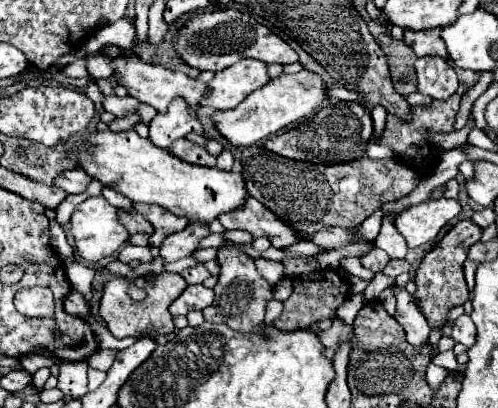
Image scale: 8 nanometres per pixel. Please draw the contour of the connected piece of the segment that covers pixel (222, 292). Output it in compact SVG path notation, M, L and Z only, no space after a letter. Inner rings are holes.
M219 247L217 261L221 265L221 273L219 273L217 284L214 287L215 299L203 311L203 317L209 323L225 323L227 327L231 327L235 331L253 333L259 325L263 325L265 305L269 299L273 299L271 285L257 273L253 259L235 247Z

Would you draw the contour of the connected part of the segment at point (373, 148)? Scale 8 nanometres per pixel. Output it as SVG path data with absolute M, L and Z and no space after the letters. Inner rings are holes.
M375 141L369 143L367 155L369 155L371 159L393 159L393 151L389 151L385 145L377 145Z

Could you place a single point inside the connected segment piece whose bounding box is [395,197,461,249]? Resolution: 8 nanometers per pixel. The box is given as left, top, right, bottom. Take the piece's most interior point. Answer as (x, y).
(419, 225)

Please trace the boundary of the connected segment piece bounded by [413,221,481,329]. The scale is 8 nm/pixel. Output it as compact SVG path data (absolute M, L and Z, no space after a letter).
M459 221L455 223L445 237L423 257L417 273L415 273L415 297L413 301L417 303L419 311L425 315L427 323L431 329L439 329L443 327L449 317L449 309L463 305L469 299L469 289L463 277L463 261L467 259L467 251L473 243L477 243L481 239L481 227L477 227L473 221Z

